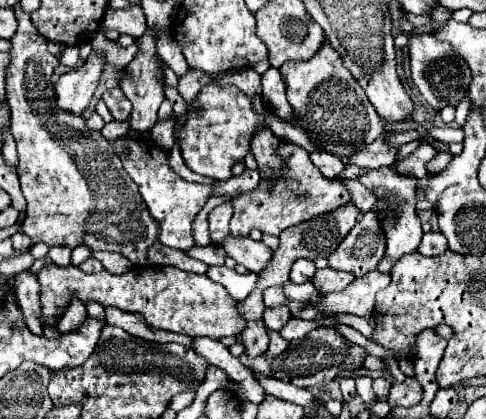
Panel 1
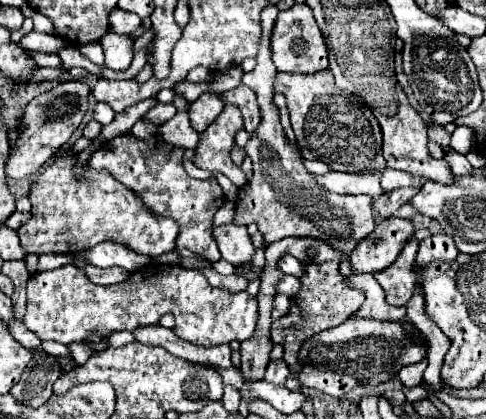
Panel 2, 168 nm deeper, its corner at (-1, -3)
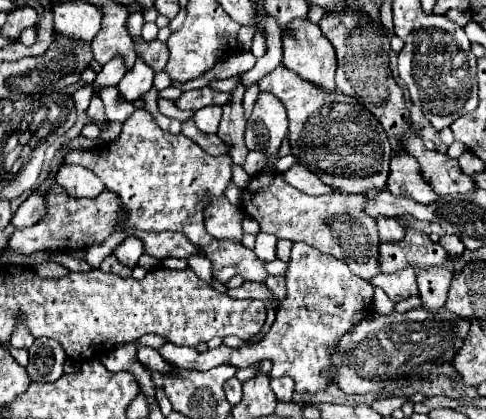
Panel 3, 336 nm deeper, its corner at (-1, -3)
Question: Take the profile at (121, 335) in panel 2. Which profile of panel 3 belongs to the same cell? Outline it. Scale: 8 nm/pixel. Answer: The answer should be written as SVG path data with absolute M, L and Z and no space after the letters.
M140 347L138 349L138 359L146 365L146 367L150 367L150 369L154 369L154 371L160 371L160 373L168 373L170 375L170 371L174 371L172 367L170 367L170 363L166 363L162 357L158 357L158 351L156 349L148 349L148 347Z

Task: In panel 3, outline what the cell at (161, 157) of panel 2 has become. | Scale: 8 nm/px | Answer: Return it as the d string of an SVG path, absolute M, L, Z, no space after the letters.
M136 109L130 119L122 123L122 133L108 145L98 145L90 151L72 151L66 163L76 163L92 169L106 185L108 191L120 197L126 211L126 225L142 231L180 231L196 247L206 251L206 257L216 269L216 279L228 283L234 275L246 277L246 281L266 281L264 261L260 261L252 249L234 239L216 239L204 229L204 197L218 197L232 181L230 155L208 155L192 139L166 133L158 127L154 117Z

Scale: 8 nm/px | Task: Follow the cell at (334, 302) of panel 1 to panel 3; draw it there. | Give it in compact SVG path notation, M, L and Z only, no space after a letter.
M294 243L286 273L286 299L276 309L276 321L268 333L268 339L264 337L258 343L242 345L240 349L220 345L204 353L198 353L194 347L178 347L164 343L158 353L164 361L172 363L178 369L196 371L208 371L218 365L232 365L240 369L260 363L262 359L270 359L270 377L292 377L298 393L316 393L330 385L330 379L322 377L322 371L330 367L338 339L346 331L350 331L358 321L372 315L372 297L374 285L370 281L358 279L346 267L346 263L310 245Z

